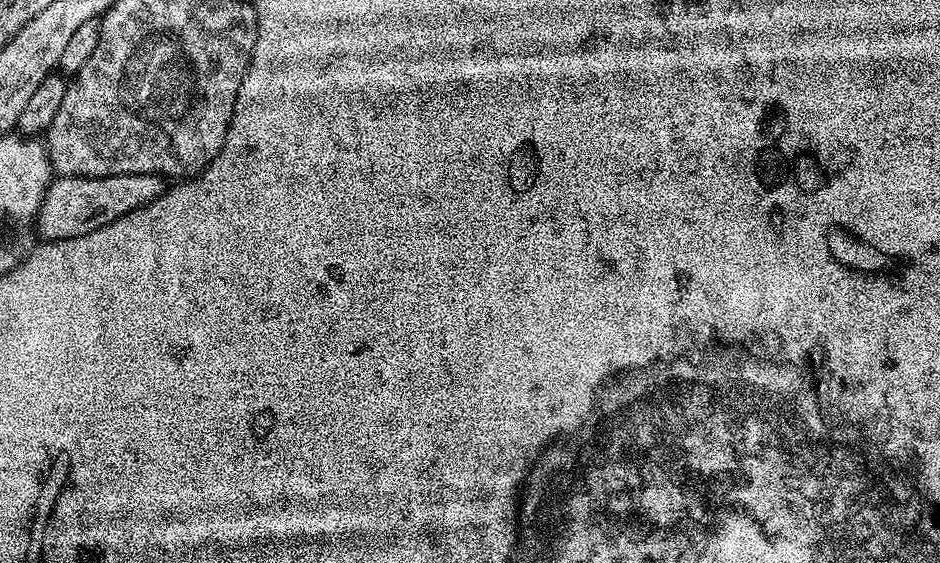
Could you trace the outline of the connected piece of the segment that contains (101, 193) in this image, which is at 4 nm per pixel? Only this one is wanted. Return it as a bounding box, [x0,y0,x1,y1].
[36,174,166,241]

